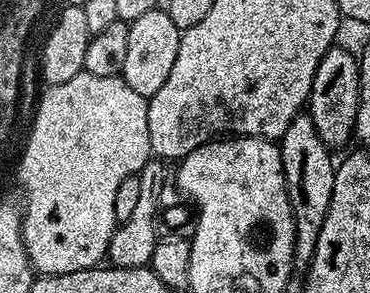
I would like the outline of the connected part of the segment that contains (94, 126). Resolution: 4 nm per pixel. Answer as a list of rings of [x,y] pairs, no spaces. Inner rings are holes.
[[[85,72],[72,76],[72,80],[64,80],[64,84],[46,86],[43,91],[42,99],[38,102],[38,111],[34,114],[34,127],[30,130],[30,139],[26,142],[26,151],[22,154],[22,163],[18,166],[18,178],[22,181],[23,192],[26,193],[26,206],[24,202],[24,213],[22,215],[22,239],[24,240],[24,248],[26,249],[26,254],[30,258],[31,267],[33,267],[39,275],[63,274],[64,272],[92,270],[106,258],[106,249],[108,248],[108,244],[112,240],[112,236],[114,235],[115,229],[118,225],[118,221],[116,220],[116,188],[120,188],[120,184],[125,178],[132,178],[141,174],[142,170],[146,166],[146,163],[151,161],[152,158],[150,152],[150,141],[148,140],[148,99],[144,96],[140,96],[140,92],[135,92],[132,88],[128,88],[128,84],[121,76],[116,78],[113,78],[112,76],[92,76],[91,74]]]

